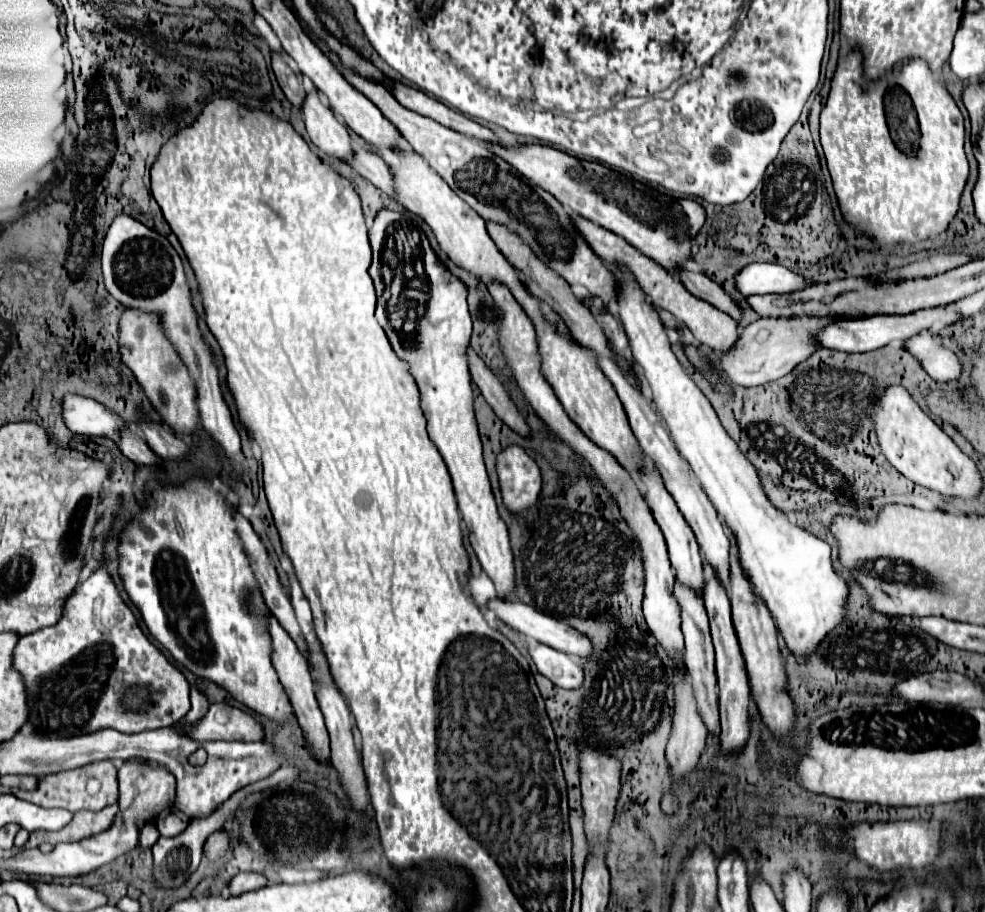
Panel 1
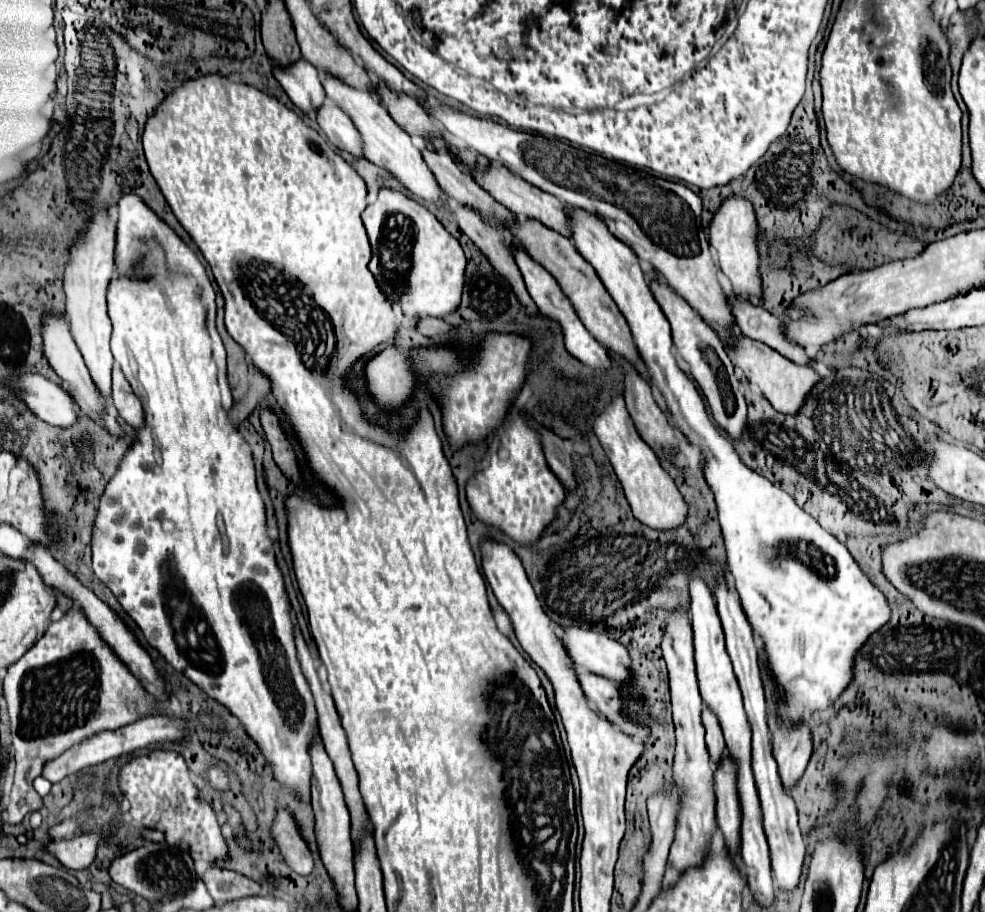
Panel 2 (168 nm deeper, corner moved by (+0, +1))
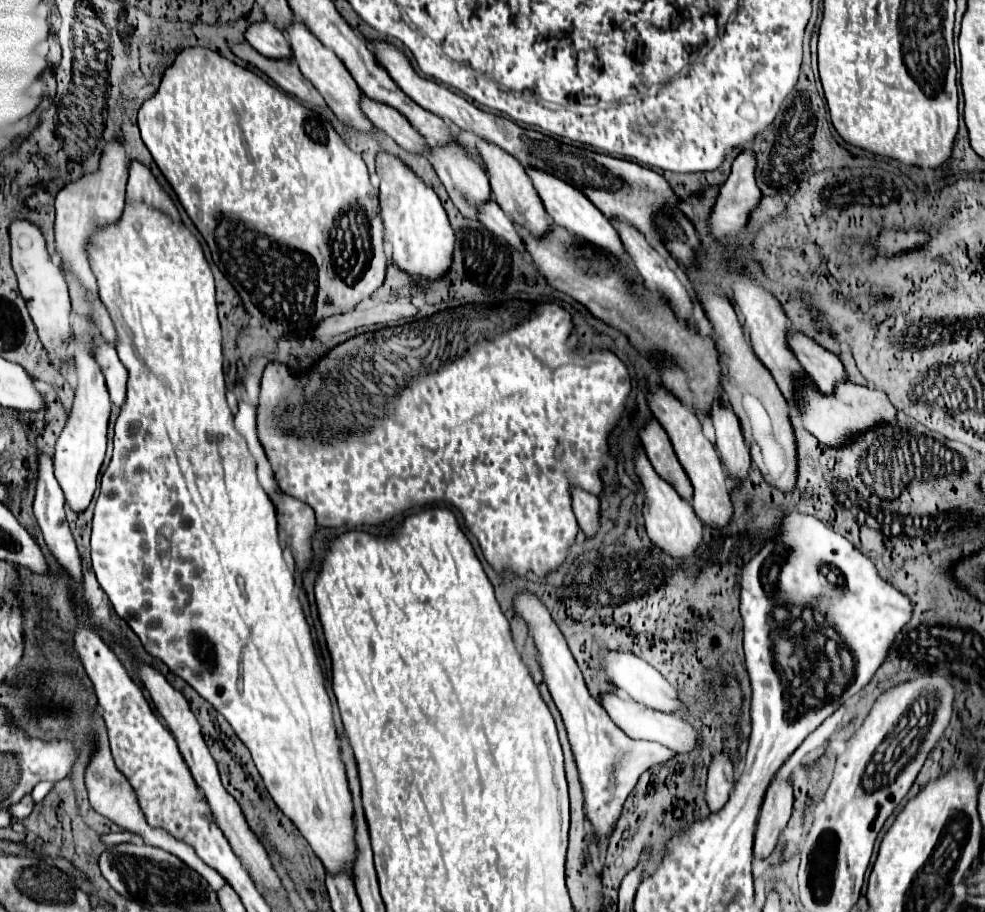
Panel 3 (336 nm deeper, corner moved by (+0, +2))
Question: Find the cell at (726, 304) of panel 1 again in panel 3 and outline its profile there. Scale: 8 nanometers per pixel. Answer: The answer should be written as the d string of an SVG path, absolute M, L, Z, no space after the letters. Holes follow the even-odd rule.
M789 334L789 344L823 394L831 396L839 382L849 380L841 360L835 354L821 348L819 344L815 344L811 338L803 334Z

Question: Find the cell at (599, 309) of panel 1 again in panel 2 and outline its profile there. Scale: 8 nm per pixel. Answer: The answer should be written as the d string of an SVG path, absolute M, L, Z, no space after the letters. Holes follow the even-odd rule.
M517 221L517 237L521 237L521 243L525 245L525 249L529 249L529 255L535 261L539 261L557 279L557 283L561 285L561 291L571 301L575 313L585 323L585 327L589 329L589 333L603 347L607 347L607 349L615 351L617 355L629 359L637 367L637 371L643 375L645 369L643 369L643 365L641 365L641 361L637 357L637 349L633 345L633 339L631 339L629 325L627 325L625 317L621 315L621 311L617 309L617 305L609 297L609 293L603 287L601 279L597 277L595 269L579 255L579 251L571 245L571 241L567 237L561 237L561 233L553 233L551 229L547 229L539 221L527 221L525 225L521 225Z

